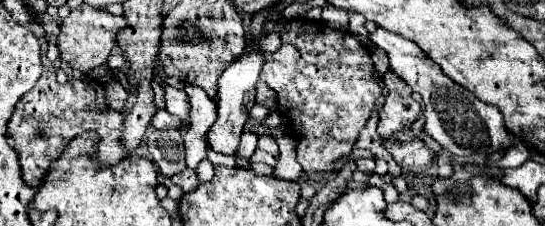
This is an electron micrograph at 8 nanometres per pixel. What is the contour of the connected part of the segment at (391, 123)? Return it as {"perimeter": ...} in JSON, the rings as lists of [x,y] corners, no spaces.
{"perimeter":[[[390,69],[386,71],[386,87],[390,91],[382,111],[380,111],[380,123],[378,123],[378,131],[382,137],[392,137],[394,131],[414,123],[418,119],[420,113],[420,103],[416,103],[410,95],[412,89],[398,79]]]}

